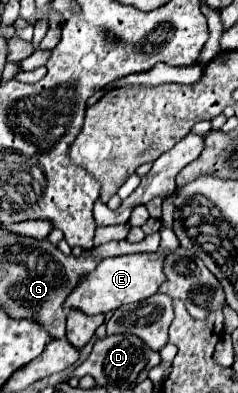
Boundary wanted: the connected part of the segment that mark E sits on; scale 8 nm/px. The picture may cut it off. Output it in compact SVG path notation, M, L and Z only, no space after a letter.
M172 229L162 231L162 241L158 251L154 253L138 253L138 255L122 255L122 257L110 257L104 259L92 273L88 273L78 287L68 295L66 307L80 309L88 315L108 313L128 303L138 303L146 297L152 297L158 293L160 285L164 283L164 257L172 253L172 249L178 249L178 237Z

